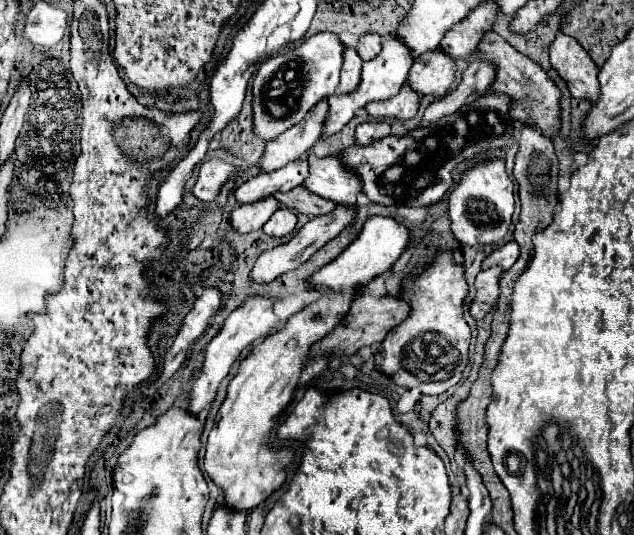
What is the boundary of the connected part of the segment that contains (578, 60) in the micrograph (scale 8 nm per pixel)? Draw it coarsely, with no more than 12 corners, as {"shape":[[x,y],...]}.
{"shape":[[565,33],[551,65],[575,99],[599,99],[599,67]]}

